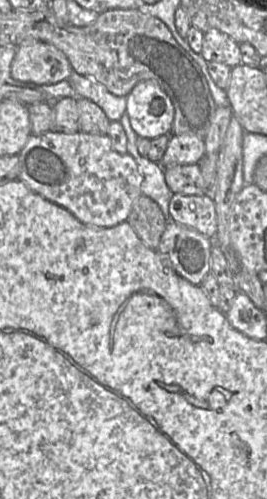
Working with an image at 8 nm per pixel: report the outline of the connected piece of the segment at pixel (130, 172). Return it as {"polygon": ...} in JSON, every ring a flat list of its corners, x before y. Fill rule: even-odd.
{"polygon":[[54,130,31,134,18,157,18,180,23,181,33,192,48,201,68,210,88,226,107,228,127,221,133,202,142,195,143,177,135,159,128,153,120,154,115,151,107,134,98,135,82,131,64,133]]}

